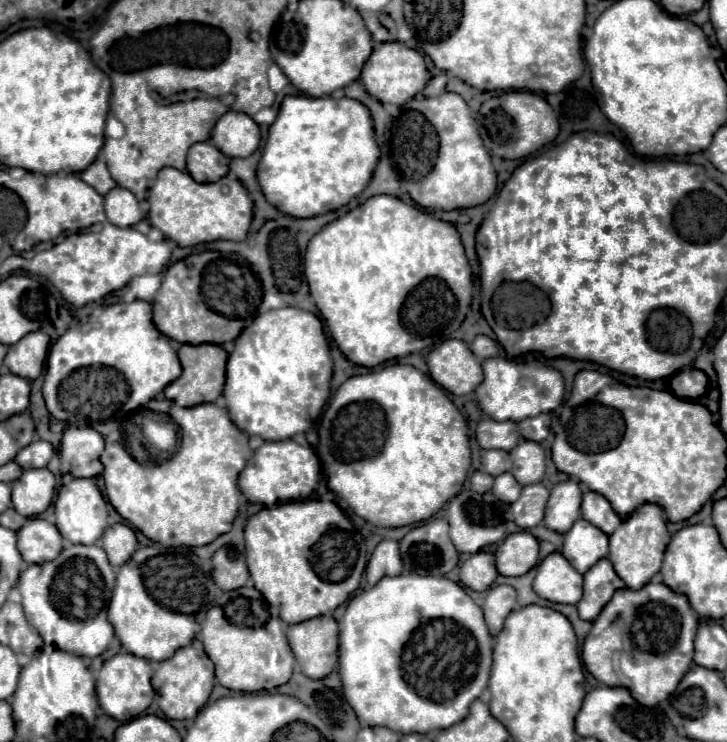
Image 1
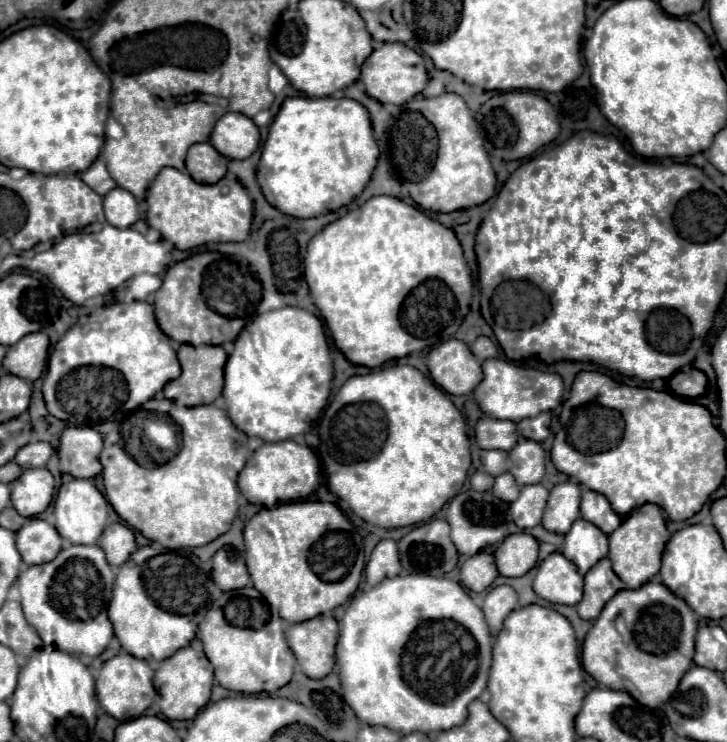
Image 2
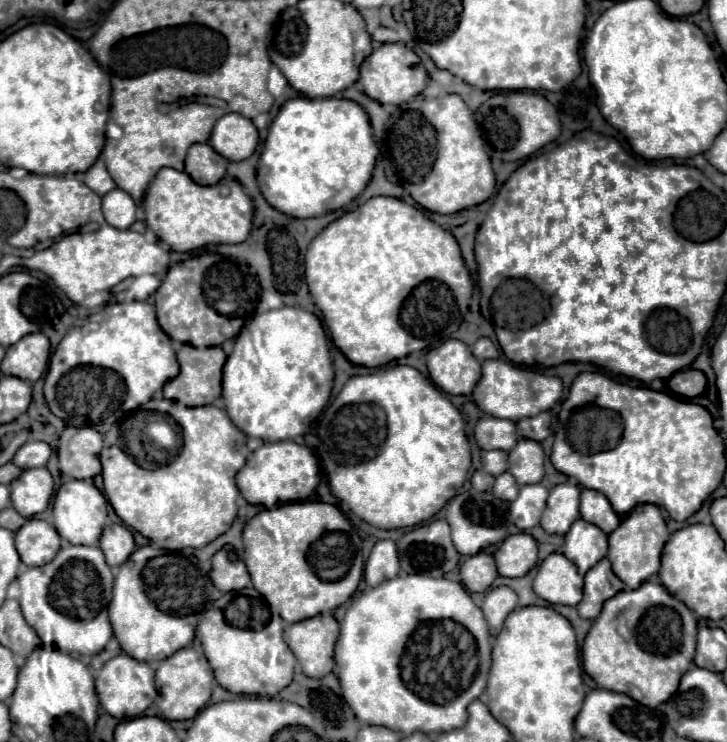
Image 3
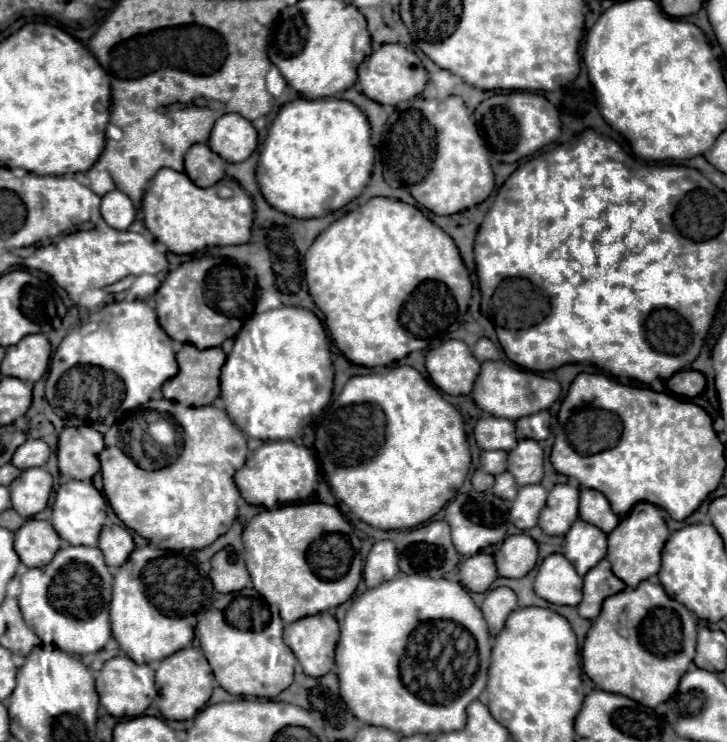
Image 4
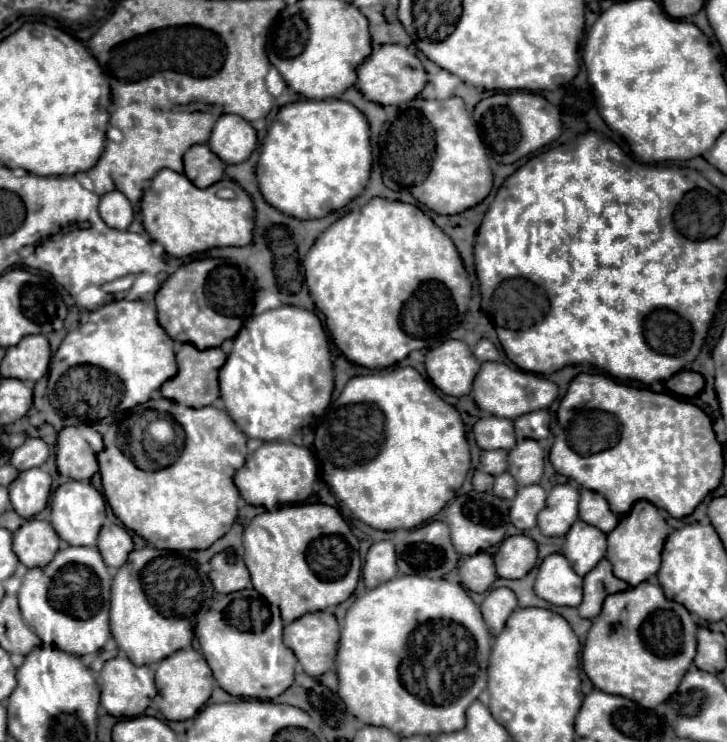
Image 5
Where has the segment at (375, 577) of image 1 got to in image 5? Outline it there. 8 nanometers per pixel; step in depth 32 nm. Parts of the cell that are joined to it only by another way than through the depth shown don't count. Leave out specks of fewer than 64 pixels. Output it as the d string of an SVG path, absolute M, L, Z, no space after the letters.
M390 540L374 542L366 554L366 562L362 568L362 578L366 588L376 588L382 582L388 582L396 576L396 552Z

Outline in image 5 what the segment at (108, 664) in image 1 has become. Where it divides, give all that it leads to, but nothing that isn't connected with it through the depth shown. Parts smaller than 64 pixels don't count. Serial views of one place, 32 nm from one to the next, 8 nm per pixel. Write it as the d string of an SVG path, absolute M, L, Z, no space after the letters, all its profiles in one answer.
M116 656L104 664L98 674L98 688L100 688L100 702L108 710L108 714L116 718L134 718L140 716L156 696L154 686L154 672L150 666L136 666L126 656Z

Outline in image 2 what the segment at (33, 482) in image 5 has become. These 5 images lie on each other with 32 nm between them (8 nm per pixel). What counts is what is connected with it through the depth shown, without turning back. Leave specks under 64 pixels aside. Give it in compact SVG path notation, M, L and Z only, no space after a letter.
M46 468L24 470L18 480L10 484L12 506L20 516L36 516L48 508L54 496L54 478Z

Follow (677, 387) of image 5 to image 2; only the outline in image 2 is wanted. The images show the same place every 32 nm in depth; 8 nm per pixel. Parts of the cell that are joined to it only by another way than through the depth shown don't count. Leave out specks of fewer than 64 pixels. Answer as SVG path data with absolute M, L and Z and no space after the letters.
M684 368L670 378L670 390L682 398L698 398L706 390L706 374L696 368Z

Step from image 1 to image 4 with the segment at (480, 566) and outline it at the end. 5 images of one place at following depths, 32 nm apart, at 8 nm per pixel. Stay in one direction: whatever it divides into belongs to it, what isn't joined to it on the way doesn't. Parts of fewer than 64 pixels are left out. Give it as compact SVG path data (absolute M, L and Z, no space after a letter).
M478 552L460 564L460 582L470 592L486 592L490 584L498 578L494 558L490 554Z

